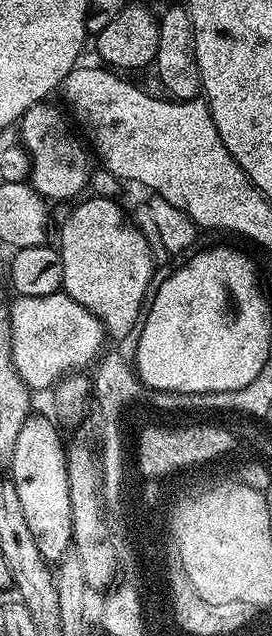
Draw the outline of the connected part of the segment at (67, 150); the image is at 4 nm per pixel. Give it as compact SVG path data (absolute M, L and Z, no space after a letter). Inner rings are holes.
M42 101L27 109L27 113L19 120L19 128L21 127L19 143L29 155L31 165L29 179L33 190L46 201L73 198L76 200L78 198L76 195L84 187L86 190L91 183L90 152L87 147L85 152L85 147L77 140L76 133L69 128L70 120L66 112L64 110L61 112L51 104L52 102Z

